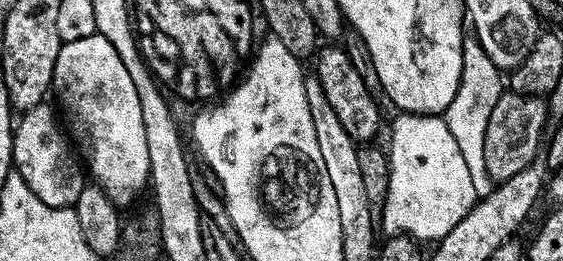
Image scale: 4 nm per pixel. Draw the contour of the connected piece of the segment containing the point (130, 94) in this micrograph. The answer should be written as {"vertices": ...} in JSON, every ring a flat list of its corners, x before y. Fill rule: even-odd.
{"vertices":[[101,35,88,36,87,38,79,38,75,42,62,43,59,50,59,58,55,62,55,74,53,75,53,87,52,91,57,92,56,103,62,104,65,107,65,112,74,120,73,128,81,135,81,144,89,151,89,164,87,160,87,168,91,173,92,179,107,193,110,199,117,206,123,206,123,204,129,204,141,191,148,189,151,184,151,154,149,153,149,146,147,142,147,130,145,129,145,122,143,120,143,110,139,100,139,94,136,92,135,82,132,81,131,74,128,73,127,67,123,64,123,61,119,54,116,53,115,47,111,44,107,38]]}

